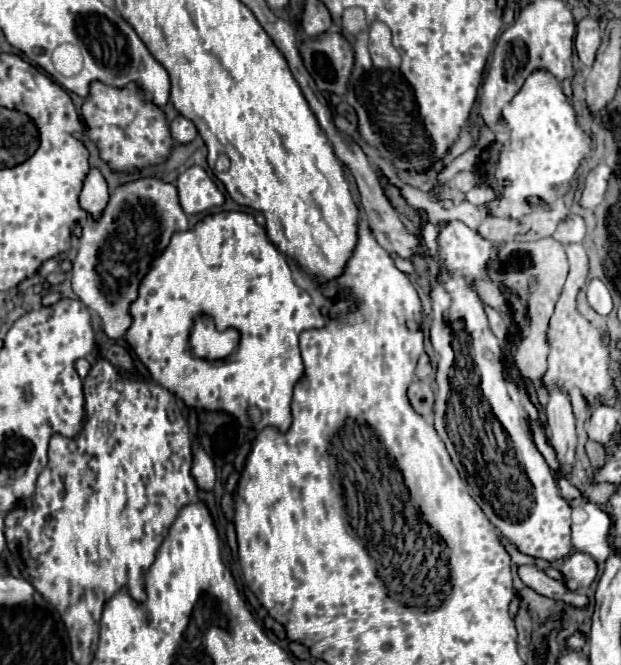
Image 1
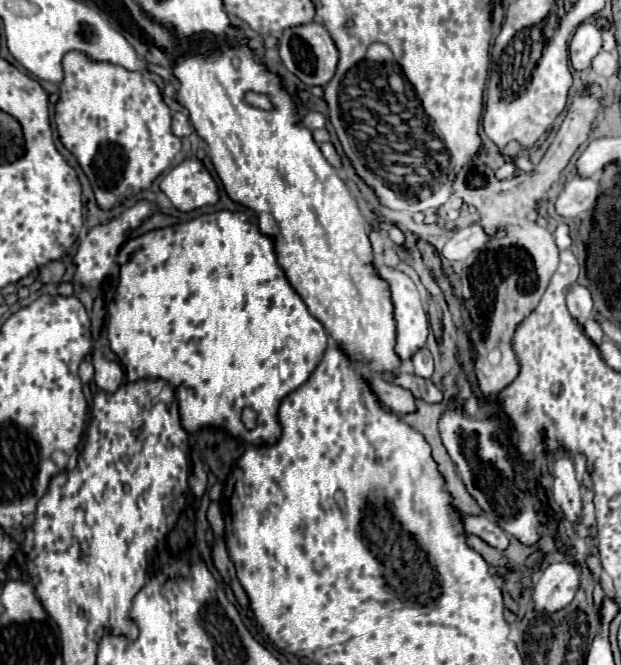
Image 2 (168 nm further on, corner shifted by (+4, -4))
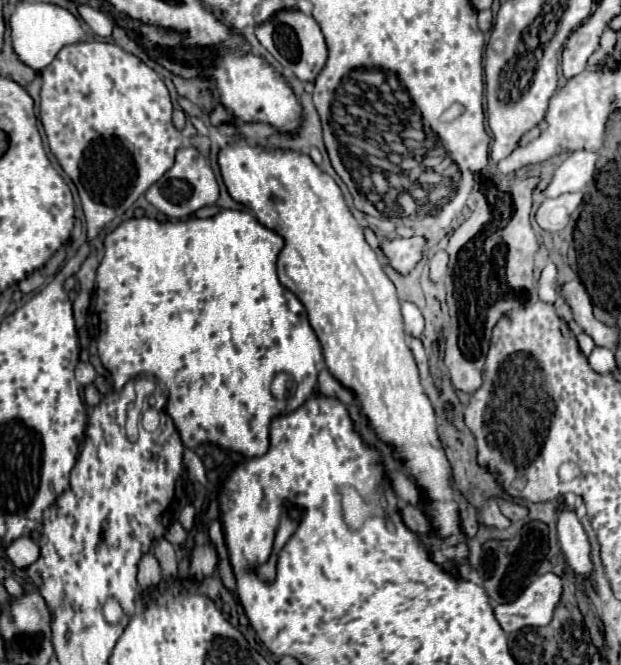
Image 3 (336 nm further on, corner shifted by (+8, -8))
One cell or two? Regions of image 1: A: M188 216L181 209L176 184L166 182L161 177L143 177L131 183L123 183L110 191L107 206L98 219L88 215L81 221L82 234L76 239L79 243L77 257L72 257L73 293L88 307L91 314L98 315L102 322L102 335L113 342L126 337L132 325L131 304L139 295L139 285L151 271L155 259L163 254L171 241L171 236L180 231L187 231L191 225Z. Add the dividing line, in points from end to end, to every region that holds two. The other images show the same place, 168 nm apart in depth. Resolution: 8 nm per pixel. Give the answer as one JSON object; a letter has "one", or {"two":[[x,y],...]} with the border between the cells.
{"A":"one"}

